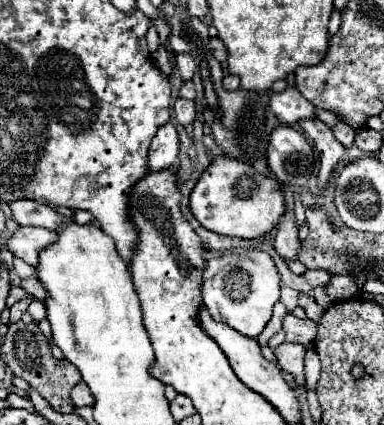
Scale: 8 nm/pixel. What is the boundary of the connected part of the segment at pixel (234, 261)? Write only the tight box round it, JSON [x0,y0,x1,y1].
[203,250,281,338]

